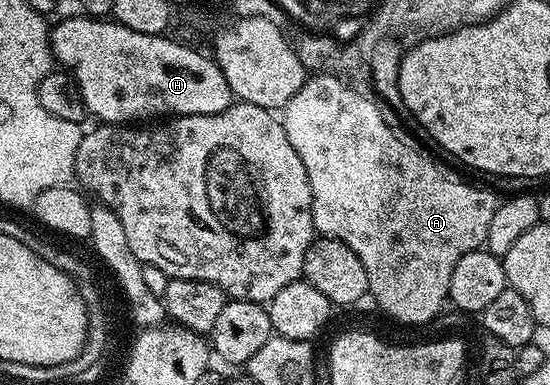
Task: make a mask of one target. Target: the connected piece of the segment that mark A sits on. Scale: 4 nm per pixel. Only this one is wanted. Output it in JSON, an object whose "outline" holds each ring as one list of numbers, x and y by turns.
{"outline":[[328,73,307,76,303,86,290,99,285,108,281,110,280,120,284,127,284,135,288,135,289,143,300,157,300,162,308,175,308,186,311,188,311,211,314,220,315,234,330,237,347,244,356,253,356,257,364,265,367,271,369,296,390,317,403,321,406,325,422,325,430,321,442,309,442,304,447,304,450,295,450,284,452,283,452,271,456,271,456,263,464,259,472,251,483,248,488,239,488,227,492,224,492,215,496,215,496,207,500,200,490,189,481,189,470,181,465,181,454,169,449,169,442,161,437,161,416,138,410,133,397,133,392,126,386,122,384,114,378,110,379,102,373,96,365,97,357,93,341,76]]}

